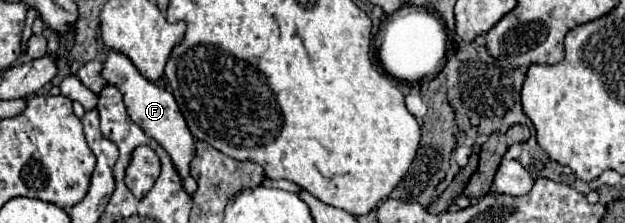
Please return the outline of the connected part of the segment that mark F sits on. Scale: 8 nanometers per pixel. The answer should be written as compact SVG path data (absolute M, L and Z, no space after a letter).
M111 52L109 58L105 60L103 64L103 78L117 86L123 94L123 100L125 100L125 108L127 108L127 114L129 118L133 118L133 122L151 138L155 138L165 150L167 154L171 156L177 172L185 178L189 176L189 162L195 154L195 142L193 142L193 136L179 112L179 106L173 98L173 94L169 94L167 90L155 86L153 82L149 82L147 78L143 78L139 74L139 70L135 68L135 64L121 52Z

